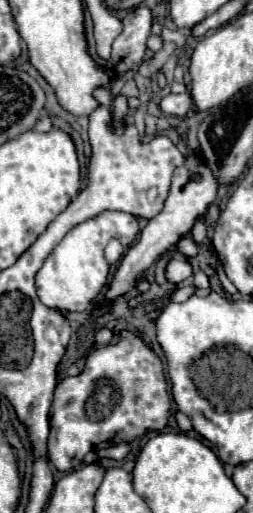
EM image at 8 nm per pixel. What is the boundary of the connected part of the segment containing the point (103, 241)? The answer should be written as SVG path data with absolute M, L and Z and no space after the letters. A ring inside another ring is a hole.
M104 211L98 217L76 225L60 241L60 245L52 251L52 255L44 261L42 269L36 275L36 289L42 303L62 313L84 311L90 305L90 301L100 293L100 289L106 285L110 265L104 259L104 247L108 245L108 241L118 239L128 248L136 240L138 231L140 231L138 219L130 213L118 211Z

